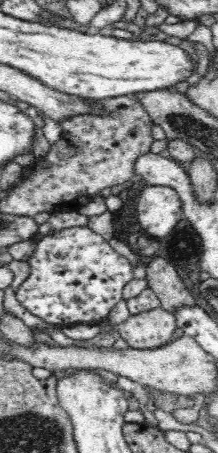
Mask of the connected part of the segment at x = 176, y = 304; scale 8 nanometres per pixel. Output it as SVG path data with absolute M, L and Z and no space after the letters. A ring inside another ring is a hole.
M153 256L149 259L146 266L146 274L146 279L149 281L149 289L155 291L160 300L160 307L163 310L175 314L179 307L194 307L196 305L195 298L193 298L189 293L189 289L185 287L185 284L179 278L177 270L165 258Z

